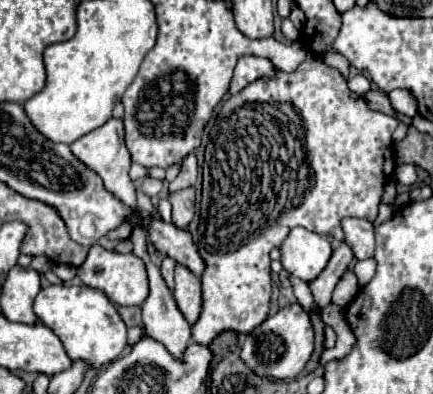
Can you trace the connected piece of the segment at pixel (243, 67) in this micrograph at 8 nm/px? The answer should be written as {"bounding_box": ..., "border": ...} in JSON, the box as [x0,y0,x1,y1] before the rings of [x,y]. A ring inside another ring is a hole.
{"bounding_box":[229,57,275,93],"border":[[[241,57],[237,67],[235,67],[235,75],[231,81],[231,89],[229,93],[237,93],[241,89],[245,89],[245,85],[261,79],[261,77],[273,77],[275,65],[269,59],[263,57]]]}

